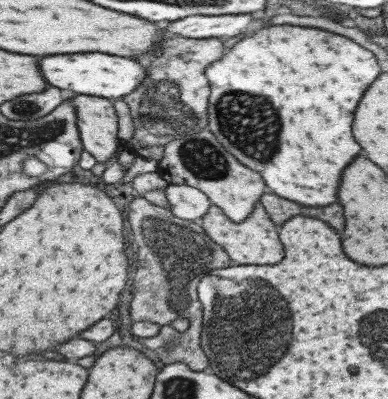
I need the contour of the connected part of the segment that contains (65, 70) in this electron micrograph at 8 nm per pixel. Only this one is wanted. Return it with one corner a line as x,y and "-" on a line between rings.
106,53
46,57
46,63
42,63
42,67
46,67
46,79
50,79
48,82
52,83
53,87
111,100
123,99
126,95
136,92
148,77
148,70
138,59
116,57

